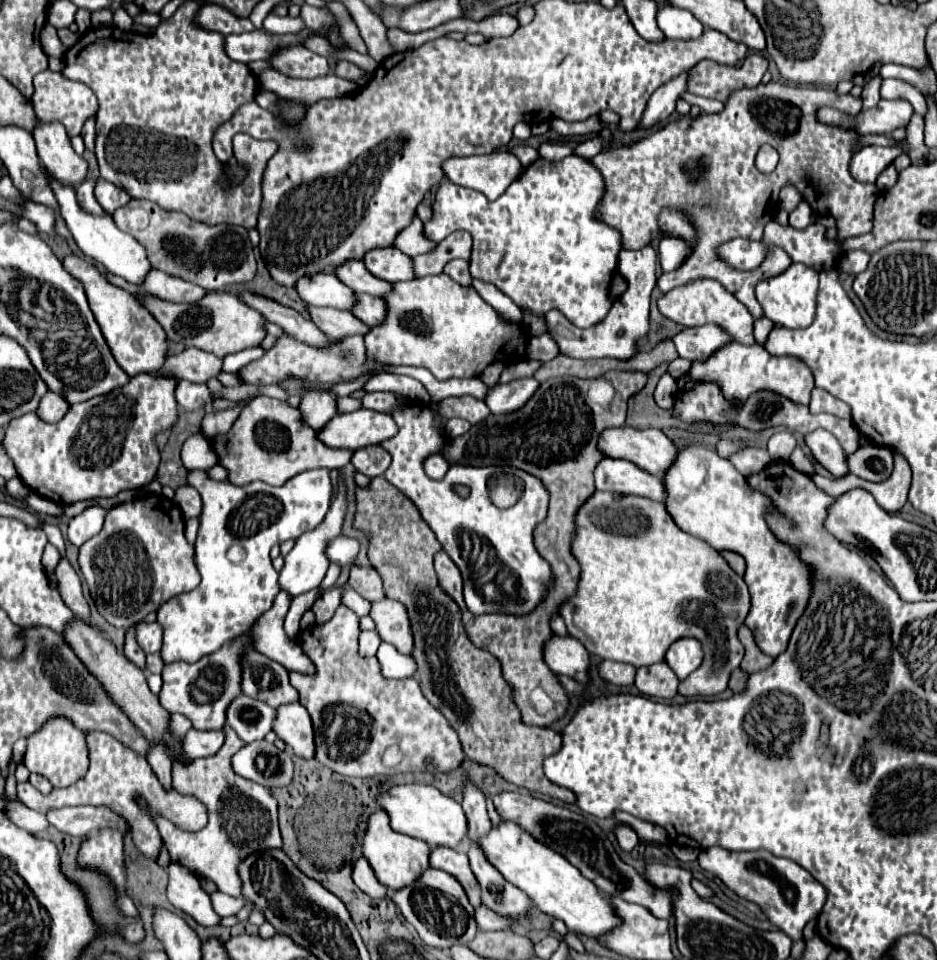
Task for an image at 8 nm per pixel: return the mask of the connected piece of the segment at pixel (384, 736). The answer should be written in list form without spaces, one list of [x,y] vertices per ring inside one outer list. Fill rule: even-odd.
[[[339,606],[333,614],[333,618],[325,624],[314,625],[301,630],[301,636],[297,636],[297,644],[301,650],[309,656],[309,660],[315,664],[315,674],[301,674],[301,672],[289,672],[289,682],[299,692],[299,702],[307,708],[313,730],[315,730],[315,760],[329,766],[337,774],[343,776],[395,776],[399,772],[451,772],[461,766],[465,760],[465,754],[461,750],[461,742],[457,732],[449,726],[445,716],[429,704],[429,700],[423,696],[419,684],[415,678],[403,678],[403,680],[389,680],[381,674],[377,658],[361,658],[358,654],[358,639],[361,633],[359,618],[345,606]],[[331,712],[331,720],[325,718],[325,714]],[[337,712],[353,712],[347,720],[363,720],[367,714],[367,724],[361,722],[361,728],[345,728],[347,722],[337,728]],[[395,754],[393,760],[389,756]]]

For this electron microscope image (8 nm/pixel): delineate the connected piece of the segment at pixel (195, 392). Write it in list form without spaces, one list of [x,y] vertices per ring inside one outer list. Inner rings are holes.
[[[179,380],[179,382],[177,382],[175,398],[177,398],[177,404],[179,404],[183,410],[189,410],[189,412],[193,412],[193,410],[209,404],[209,400],[211,400],[207,384],[189,382],[189,380]]]

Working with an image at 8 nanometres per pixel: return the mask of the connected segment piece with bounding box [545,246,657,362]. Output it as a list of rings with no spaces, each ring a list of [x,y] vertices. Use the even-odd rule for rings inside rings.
[[[645,246],[641,250],[632,251],[621,249],[617,259],[617,270],[627,280],[627,292],[613,302],[611,312],[603,322],[591,326],[589,330],[577,330],[565,316],[551,310],[545,314],[547,332],[559,346],[559,352],[569,358],[579,360],[599,360],[599,358],[615,358],[615,360],[631,360],[635,356],[635,344],[639,338],[649,334],[649,296],[657,282],[657,252],[653,246]]]

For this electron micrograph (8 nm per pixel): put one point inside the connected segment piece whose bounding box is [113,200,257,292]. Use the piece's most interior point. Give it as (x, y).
(212, 257)

